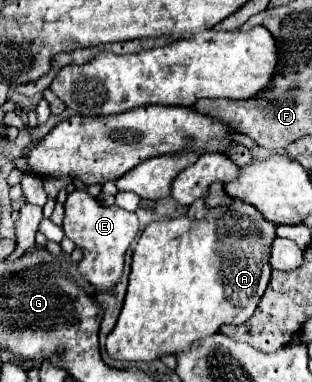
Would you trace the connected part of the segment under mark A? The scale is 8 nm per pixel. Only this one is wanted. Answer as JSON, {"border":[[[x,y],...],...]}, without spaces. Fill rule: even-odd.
{"border":[[[234,200],[232,206],[218,206],[208,212],[200,222],[192,222],[186,216],[150,222],[132,254],[132,272],[128,282],[126,300],[114,330],[106,338],[106,352],[114,360],[156,360],[166,354],[188,352],[194,342],[204,340],[220,330],[224,324],[244,324],[256,310],[268,282],[270,264],[268,248],[276,236],[276,226],[268,224],[256,208]]]}

